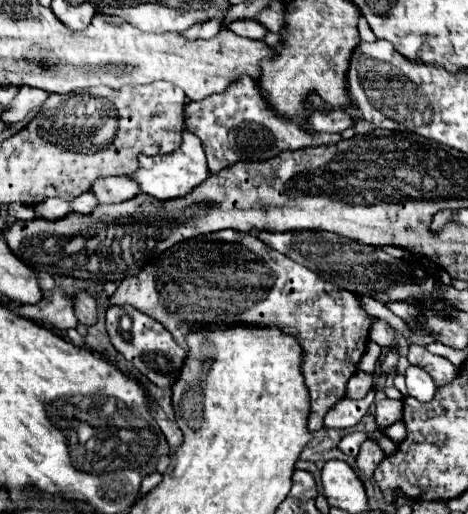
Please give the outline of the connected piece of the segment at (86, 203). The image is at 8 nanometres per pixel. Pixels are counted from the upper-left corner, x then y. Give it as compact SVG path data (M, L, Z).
M88 190L88 192L80 194L78 198L74 198L74 200L70 202L70 206L72 206L72 210L74 210L74 212L90 214L90 212L92 212L92 208L94 208L94 206L98 206L98 200L96 200L96 196L92 196L92 192Z

